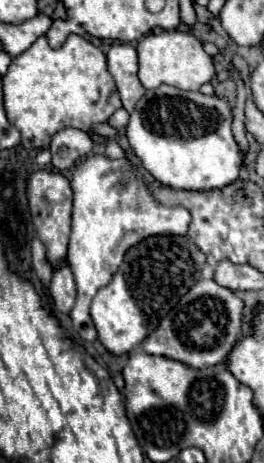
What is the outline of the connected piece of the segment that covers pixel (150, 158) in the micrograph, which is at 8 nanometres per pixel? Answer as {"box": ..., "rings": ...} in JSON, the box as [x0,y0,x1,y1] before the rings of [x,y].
{"box":[126,85,242,191],"rings":[[[170,85],[150,89],[136,103],[126,137],[142,167],[162,185],[188,191],[222,189],[238,179],[242,155],[232,137],[232,111],[216,95],[180,91]]]}

